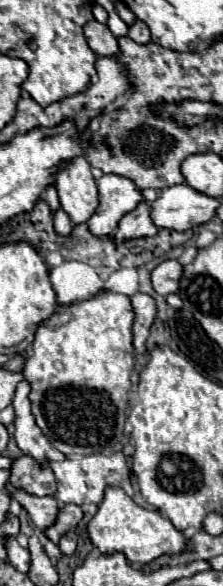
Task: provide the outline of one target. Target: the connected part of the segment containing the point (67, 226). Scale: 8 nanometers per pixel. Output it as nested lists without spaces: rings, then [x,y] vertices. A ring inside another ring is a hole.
[[[59,208],[59,210],[53,214],[53,218],[55,218],[55,230],[57,230],[59,234],[67,236],[67,234],[71,232],[71,228],[73,228],[73,222],[71,222],[71,218],[65,214],[65,210]]]

